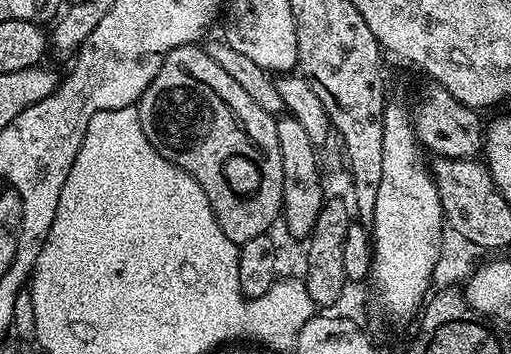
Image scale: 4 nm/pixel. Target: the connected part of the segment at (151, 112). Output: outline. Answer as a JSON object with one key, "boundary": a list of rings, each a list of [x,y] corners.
{"boundary":[[[200,44],[184,45],[166,55],[136,111],[151,144],[199,183],[227,239],[240,246],[278,224],[283,213],[278,118],[257,106]]]}

